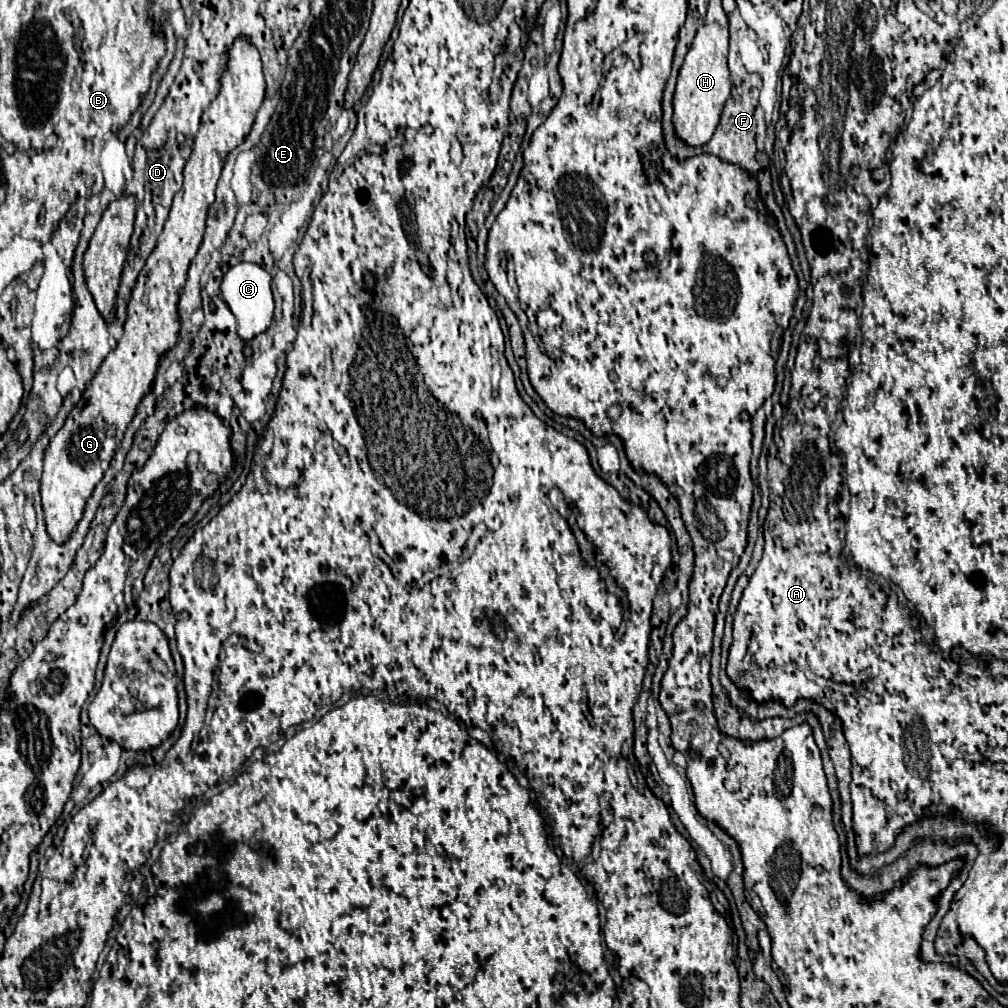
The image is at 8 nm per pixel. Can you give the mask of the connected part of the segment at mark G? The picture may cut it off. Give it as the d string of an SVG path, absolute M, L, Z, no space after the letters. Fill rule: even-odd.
M238 36L228 50L226 68L220 76L220 92L202 114L200 130L194 136L192 154L184 166L184 184L174 196L156 248L146 258L146 264L130 292L124 334L116 348L104 358L90 384L84 388L82 402L72 408L64 426L56 432L44 450L44 472L40 484L42 508L48 534L58 544L70 538L74 526L82 518L86 500L110 466L110 460L120 440L124 438L126 426L134 418L140 400L152 390L158 360L178 342L180 318L176 304L186 282L188 266L196 256L204 236L206 214L208 206L214 202L220 170L228 152L242 144L244 136L250 132L254 116L264 100L264 90L266 82L260 54L246 36Z

